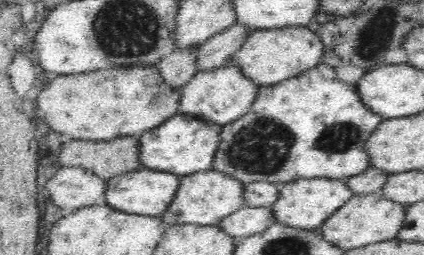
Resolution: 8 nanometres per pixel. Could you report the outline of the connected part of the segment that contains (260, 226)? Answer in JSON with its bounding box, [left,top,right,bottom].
[220,207,278,237]

